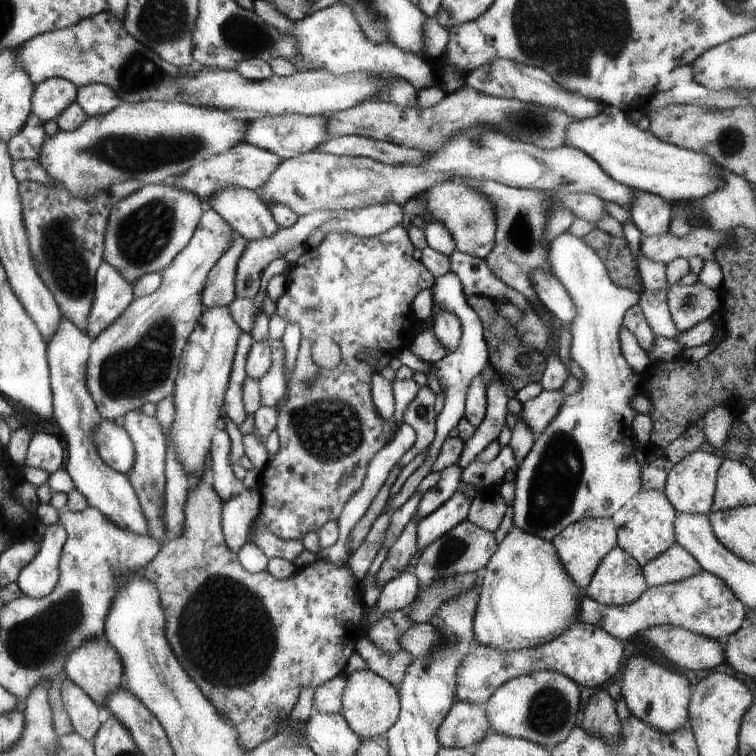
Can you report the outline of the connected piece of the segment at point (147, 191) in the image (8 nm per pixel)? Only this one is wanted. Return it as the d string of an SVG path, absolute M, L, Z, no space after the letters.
M169 182L141 186L139 190L129 192L111 208L103 258L107 260L107 264L117 268L131 284L137 284L147 274L163 272L191 242L203 210L205 206L195 194L183 192Z

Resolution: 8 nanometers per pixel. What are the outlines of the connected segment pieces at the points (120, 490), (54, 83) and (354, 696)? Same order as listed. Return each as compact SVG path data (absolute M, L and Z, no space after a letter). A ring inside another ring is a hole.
M63 318L57 336L47 344L47 358L51 368L51 388L55 398L55 412L53 418L61 428L65 442L67 442L67 462L65 472L73 480L73 488L77 488L91 508L103 512L111 522L121 526L123 530L131 530L139 536L147 536L147 524L141 514L141 506L137 494L127 480L125 474L111 470L99 456L97 446L93 442L93 432L103 422L91 392L87 390L87 360L89 348L93 340L79 330L71 320Z
M49 78L35 86L31 96L31 114L43 124L57 120L77 100L77 86L65 78Z
M361 670L347 676L343 688L343 708L339 714L347 720L349 728L357 732L357 736L361 736L361 740L371 740L371 738L381 738L395 724L395 720L399 718L399 706L401 704L397 688L389 680L381 678L371 670Z

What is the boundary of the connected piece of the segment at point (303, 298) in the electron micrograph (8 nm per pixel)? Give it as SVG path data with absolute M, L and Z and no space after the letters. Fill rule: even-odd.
M393 224L387 232L371 238L361 238L351 232L329 232L319 246L305 248L303 258L289 268L285 294L275 304L277 314L283 320L301 326L301 344L295 366L287 376L285 402L277 406L275 434L279 434L281 448L267 462L267 468L261 470L257 484L261 506L255 518L257 526L265 526L281 540L303 540L309 530L319 530L327 520L337 520L343 504L363 484L365 470L373 454L389 444L397 434L399 424L393 418L385 420L373 406L369 384L373 370L355 356L363 350L383 350L393 354L411 346L419 324L411 302L419 292L431 290L435 284L435 276L421 260L411 256L413 252L415 246L401 224ZM319 336L335 340L341 348L341 360L331 370L317 366L311 358L311 346Z

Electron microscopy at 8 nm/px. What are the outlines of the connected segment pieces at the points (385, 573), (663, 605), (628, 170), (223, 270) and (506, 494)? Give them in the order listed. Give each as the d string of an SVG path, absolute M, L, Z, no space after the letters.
M411 520L399 540L387 550L387 558L383 560L379 572L377 572L377 586L383 588L385 582L389 582L391 578L395 578L397 574L407 570L409 560L417 558L417 520Z
M697 572L695 576L681 580L677 584L663 584L657 588L647 588L635 602L625 606L605 606L587 598L585 594L579 598L577 622L591 624L603 628L607 634L615 636L619 642L629 640L635 634L641 634L655 626L677 626L689 632L709 636L715 640L725 640L741 626L747 624L747 608L735 598L731 588L711 572Z
M605 106L599 116L567 124L563 142L567 148L585 152L617 182L635 188L637 192L655 194L665 202L701 200L707 194L715 194L725 188L727 176L733 176L709 154L663 142L653 132L641 130L635 122L629 122L625 112L613 106Z
M235 236L235 242L229 244L229 248L223 252L223 256L219 256L217 264L207 274L207 282L203 284L201 294L203 312L213 308L227 308L235 300L235 268L245 244L245 238Z
M507 444L501 448L501 452L491 462L481 462L477 458L469 462L461 472L461 482L473 488L497 490L501 498L505 500L507 508L511 508L513 498L515 498L515 476L507 482L505 472L517 474L517 470L519 470L519 462L515 460L513 448Z

